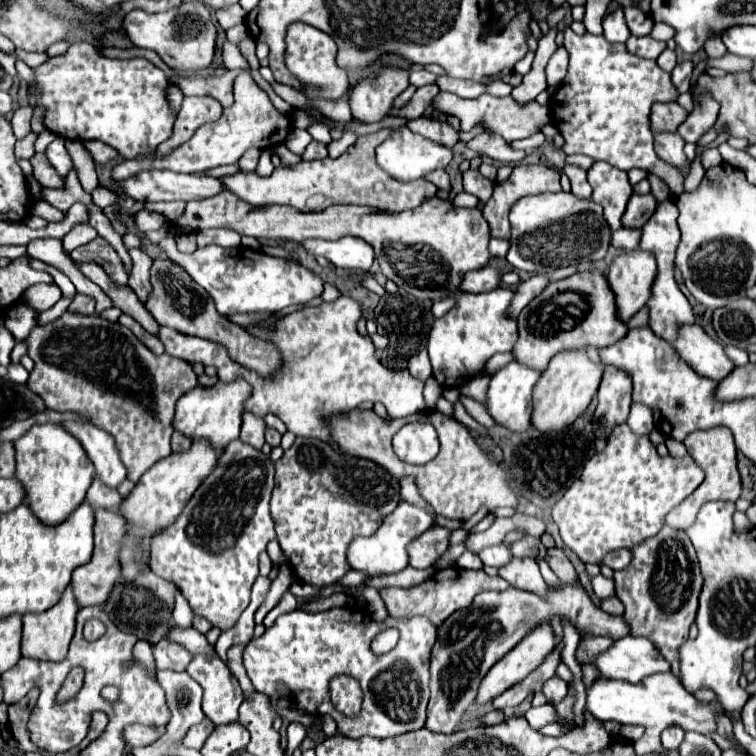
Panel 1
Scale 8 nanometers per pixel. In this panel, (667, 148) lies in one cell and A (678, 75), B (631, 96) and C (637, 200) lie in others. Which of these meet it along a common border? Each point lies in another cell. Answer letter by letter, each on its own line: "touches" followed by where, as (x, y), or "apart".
A: apart
B: touches (664, 160)
C: apart

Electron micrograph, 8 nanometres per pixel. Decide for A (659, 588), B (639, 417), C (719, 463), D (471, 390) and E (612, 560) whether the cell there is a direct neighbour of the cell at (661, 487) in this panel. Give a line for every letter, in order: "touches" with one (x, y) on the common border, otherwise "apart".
A: touches (650, 537)
B: touches (634, 432)
C: touches (694, 489)
D: apart
E: touches (614, 551)

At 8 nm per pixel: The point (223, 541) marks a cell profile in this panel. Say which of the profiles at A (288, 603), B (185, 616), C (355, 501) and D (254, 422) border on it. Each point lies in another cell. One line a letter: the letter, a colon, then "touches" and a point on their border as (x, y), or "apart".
A: apart
B: touches (186, 600)
C: touches (269, 502)
D: touches (249, 444)

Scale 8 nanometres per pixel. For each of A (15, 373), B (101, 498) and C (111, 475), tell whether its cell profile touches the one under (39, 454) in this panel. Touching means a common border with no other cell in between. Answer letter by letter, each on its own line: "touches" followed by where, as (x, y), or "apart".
A: apart
B: touches (88, 489)
C: touches (83, 447)

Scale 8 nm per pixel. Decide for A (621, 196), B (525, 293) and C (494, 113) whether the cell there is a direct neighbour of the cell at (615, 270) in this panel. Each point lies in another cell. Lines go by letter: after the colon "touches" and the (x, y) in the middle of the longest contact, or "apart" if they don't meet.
A: apart
B: apart
C: apart

